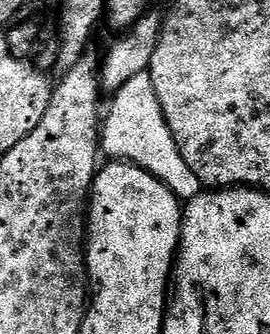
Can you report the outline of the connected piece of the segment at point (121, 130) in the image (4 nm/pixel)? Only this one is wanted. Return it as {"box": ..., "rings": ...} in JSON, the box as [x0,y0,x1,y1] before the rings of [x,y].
{"box":[100,72,202,200],"rings":[[[148,72],[131,76],[131,80],[127,80],[112,98],[113,103],[110,106],[108,103],[103,118],[100,149],[104,153],[106,150],[110,159],[130,162],[151,172],[151,176],[159,179],[178,200],[188,200],[202,193],[199,176],[187,168],[187,160],[183,160],[171,136],[171,128],[167,128],[163,108],[159,108],[159,96],[155,96],[155,84],[151,84]]]}

